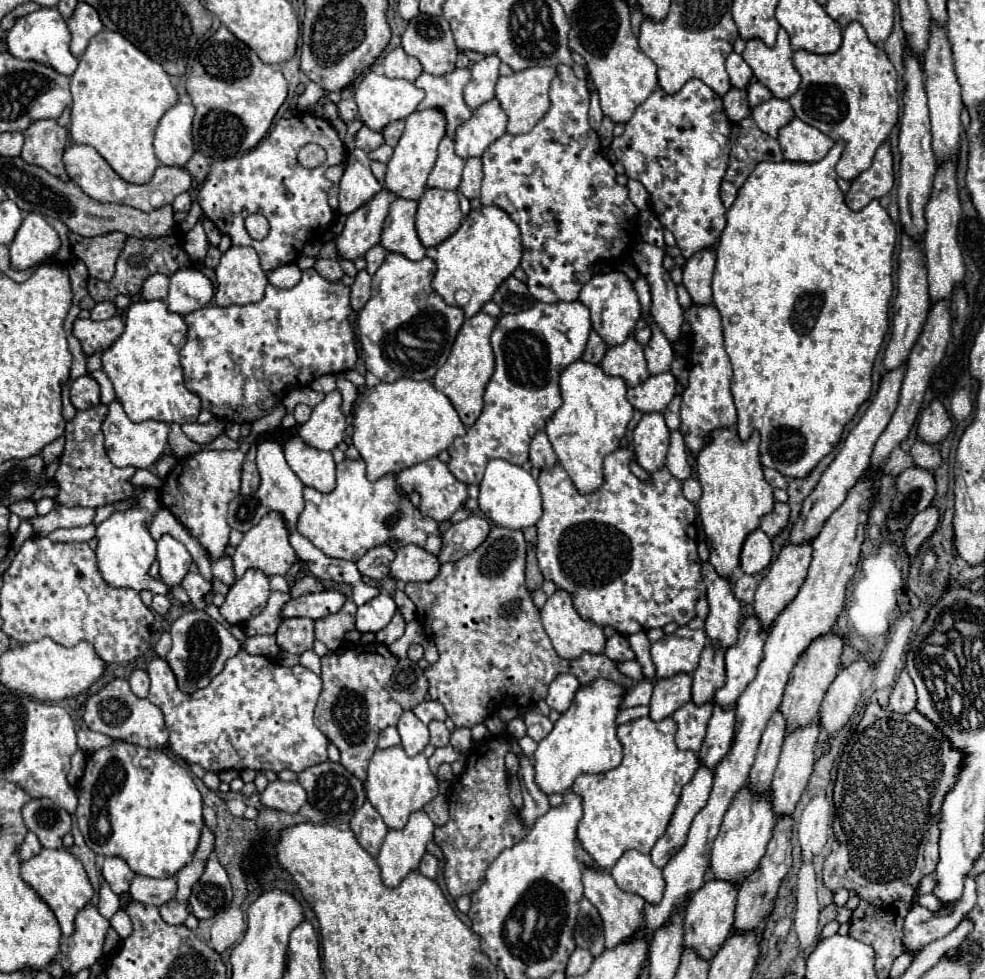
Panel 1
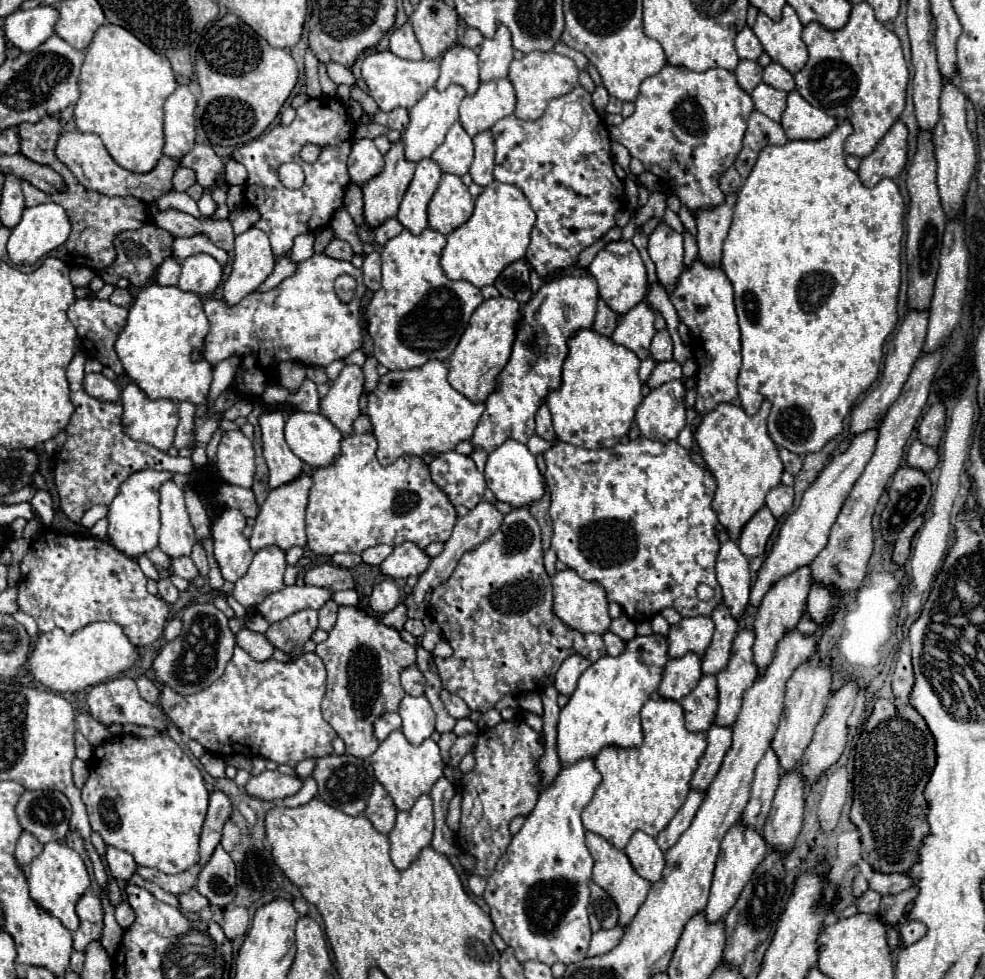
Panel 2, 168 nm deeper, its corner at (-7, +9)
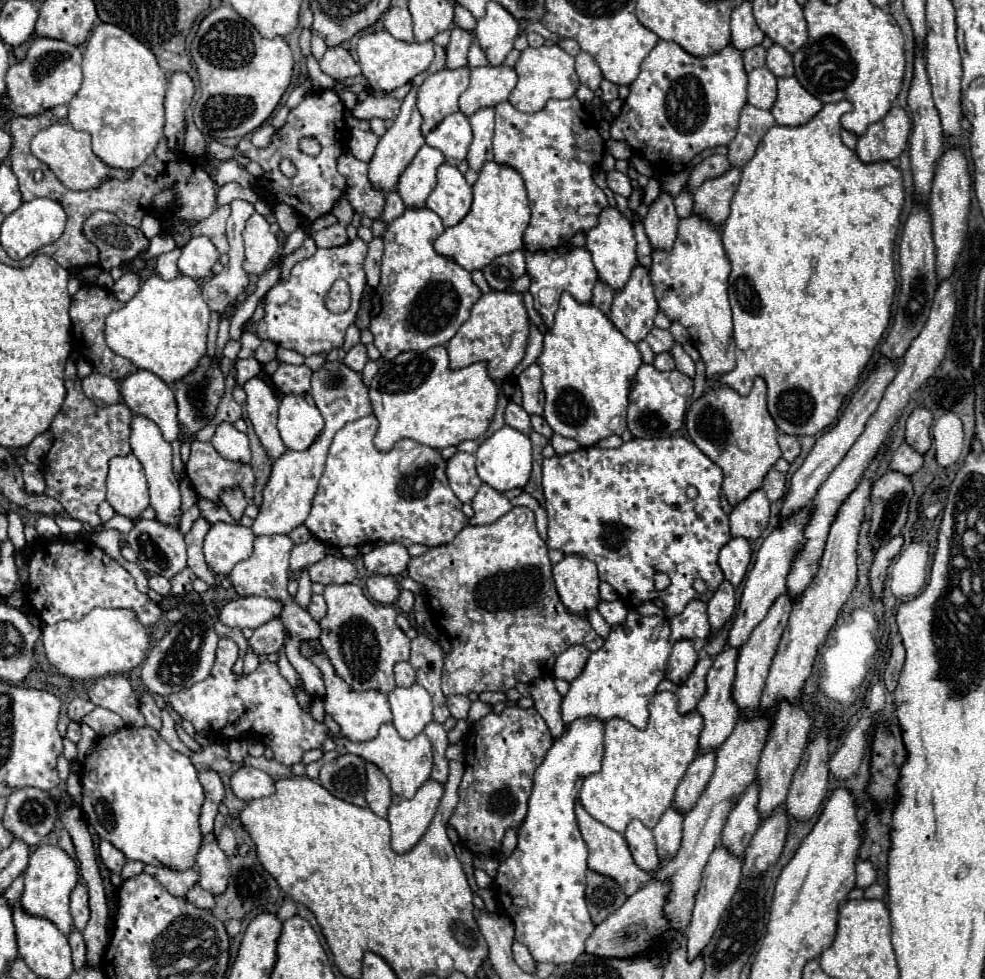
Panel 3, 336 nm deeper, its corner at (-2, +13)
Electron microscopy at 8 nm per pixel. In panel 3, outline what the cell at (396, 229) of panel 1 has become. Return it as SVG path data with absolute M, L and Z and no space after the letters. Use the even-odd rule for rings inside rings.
M423 146L399 178L397 192L407 208L423 208L427 196L435 188L435 172L445 162L437 148Z

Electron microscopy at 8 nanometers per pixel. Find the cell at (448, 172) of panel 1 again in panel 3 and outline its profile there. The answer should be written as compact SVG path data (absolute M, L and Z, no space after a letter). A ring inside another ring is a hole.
M463 112L449 114L439 122L439 126L425 138L427 144L439 148L445 156L445 162L459 166L467 158L471 144L471 124Z

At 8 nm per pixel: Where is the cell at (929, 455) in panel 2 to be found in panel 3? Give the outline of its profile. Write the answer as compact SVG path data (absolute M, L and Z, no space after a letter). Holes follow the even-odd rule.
M903 442L895 452L893 452L893 458L891 458L891 468L901 472L901 474L915 474L917 470L921 470L923 466L923 456L919 452L915 452L907 442Z

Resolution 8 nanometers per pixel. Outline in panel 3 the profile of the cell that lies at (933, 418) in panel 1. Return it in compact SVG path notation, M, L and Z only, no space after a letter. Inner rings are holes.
M915 408L911 416L907 418L907 428L905 428L905 442L925 454L931 446L931 424L933 424L933 414L929 408Z

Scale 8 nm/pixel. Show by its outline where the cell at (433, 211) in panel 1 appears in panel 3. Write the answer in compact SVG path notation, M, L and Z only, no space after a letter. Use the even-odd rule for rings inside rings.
M441 164L437 170L437 186L427 198L427 208L431 208L443 220L443 226L449 228L465 218L471 200L471 186L465 182L463 174L455 166Z

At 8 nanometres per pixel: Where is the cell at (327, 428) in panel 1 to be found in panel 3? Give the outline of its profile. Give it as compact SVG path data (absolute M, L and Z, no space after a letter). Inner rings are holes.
M357 344L357 346L353 346L353 348L347 352L343 364L347 364L347 368L351 368L353 372L361 372L363 366L367 364L367 360L369 360L369 358L367 358L365 346L363 346L363 344Z

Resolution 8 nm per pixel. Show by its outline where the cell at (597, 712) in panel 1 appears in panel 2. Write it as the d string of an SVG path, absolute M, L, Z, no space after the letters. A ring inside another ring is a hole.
M636 634L626 642L622 654L606 654L598 662L590 664L580 676L570 702L560 712L558 752L562 764L568 764L568 760L580 760L584 756L594 758L606 744L638 748L644 742L640 710L652 692L658 690L668 658L666 636Z

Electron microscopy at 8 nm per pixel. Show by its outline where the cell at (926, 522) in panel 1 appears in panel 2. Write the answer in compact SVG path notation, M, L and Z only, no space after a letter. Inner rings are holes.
M916 516L916 520L910 520L906 524L906 528L900 532L900 536L896 538L896 544L894 544L894 552L892 552L892 562L896 566L904 566L908 556L910 556L910 542L912 542L912 536L916 534L916 530L920 528L922 524L922 516Z

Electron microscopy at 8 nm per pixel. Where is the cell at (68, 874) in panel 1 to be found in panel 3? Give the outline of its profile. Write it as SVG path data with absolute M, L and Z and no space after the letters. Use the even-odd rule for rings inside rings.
M41 844L29 858L29 866L25 870L25 890L21 894L21 908L33 916L41 916L51 920L63 934L69 934L73 928L73 920L69 914L69 894L79 880L77 864L63 852L63 848L53 844Z

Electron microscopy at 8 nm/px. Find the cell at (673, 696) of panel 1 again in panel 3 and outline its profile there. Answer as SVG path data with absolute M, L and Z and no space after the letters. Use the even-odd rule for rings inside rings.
M679 640L673 644L673 652L671 652L669 662L667 662L665 678L671 680L673 684L681 684L693 672L695 664L697 664L697 652L693 648L693 642Z

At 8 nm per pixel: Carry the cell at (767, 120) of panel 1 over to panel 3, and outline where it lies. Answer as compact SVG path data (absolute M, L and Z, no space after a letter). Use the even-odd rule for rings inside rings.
M755 68L749 74L749 104L771 110L777 100L777 78L767 68Z

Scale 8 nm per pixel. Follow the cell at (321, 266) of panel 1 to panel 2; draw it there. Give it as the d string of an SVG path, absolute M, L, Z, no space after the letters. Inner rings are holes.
M332 238L330 244L326 246L324 250L326 256L332 256L332 258L338 258L338 260L352 260L354 252L352 252L352 246L340 238Z

